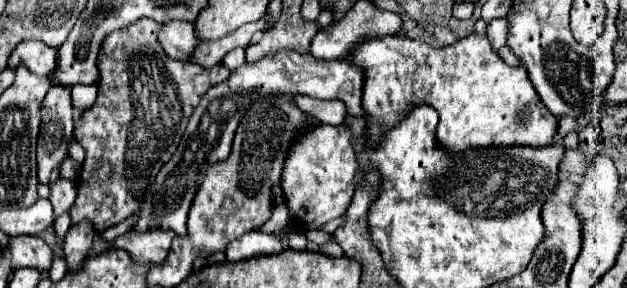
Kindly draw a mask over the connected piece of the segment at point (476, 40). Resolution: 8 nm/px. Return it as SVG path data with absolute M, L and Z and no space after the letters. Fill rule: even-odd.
M387 35L387 39L371 39L371 43L363 43L363 47L355 47L351 55L347 55L347 63L359 67L365 75L363 79L363 111L367 119L365 143L369 149L377 149L383 141L383 135L401 123L415 107L429 105L439 113L437 125L437 143L449 153L463 153L475 147L545 147L553 141L557 131L557 117L547 111L541 103L537 91L533 89L527 71L523 67L509 67L499 59L487 37L469 35L451 47L433 49L421 41L409 39L405 35Z

